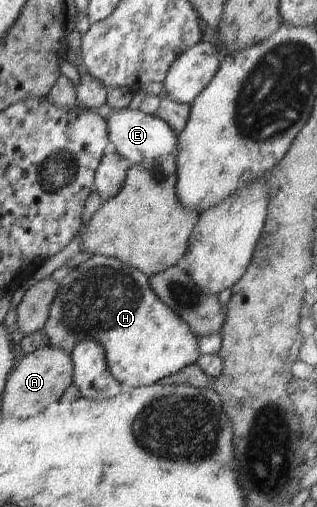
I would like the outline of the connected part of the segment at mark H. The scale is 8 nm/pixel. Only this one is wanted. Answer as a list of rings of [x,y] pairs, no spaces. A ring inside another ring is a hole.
[[[93,255],[66,274],[58,282],[51,314],[61,316],[60,322],[75,334],[77,342],[89,342],[91,338],[100,343],[109,372],[122,385],[128,384],[135,388],[155,384],[162,378],[192,365],[201,355],[197,337],[192,333],[190,326],[151,290],[148,276],[113,257]]]

